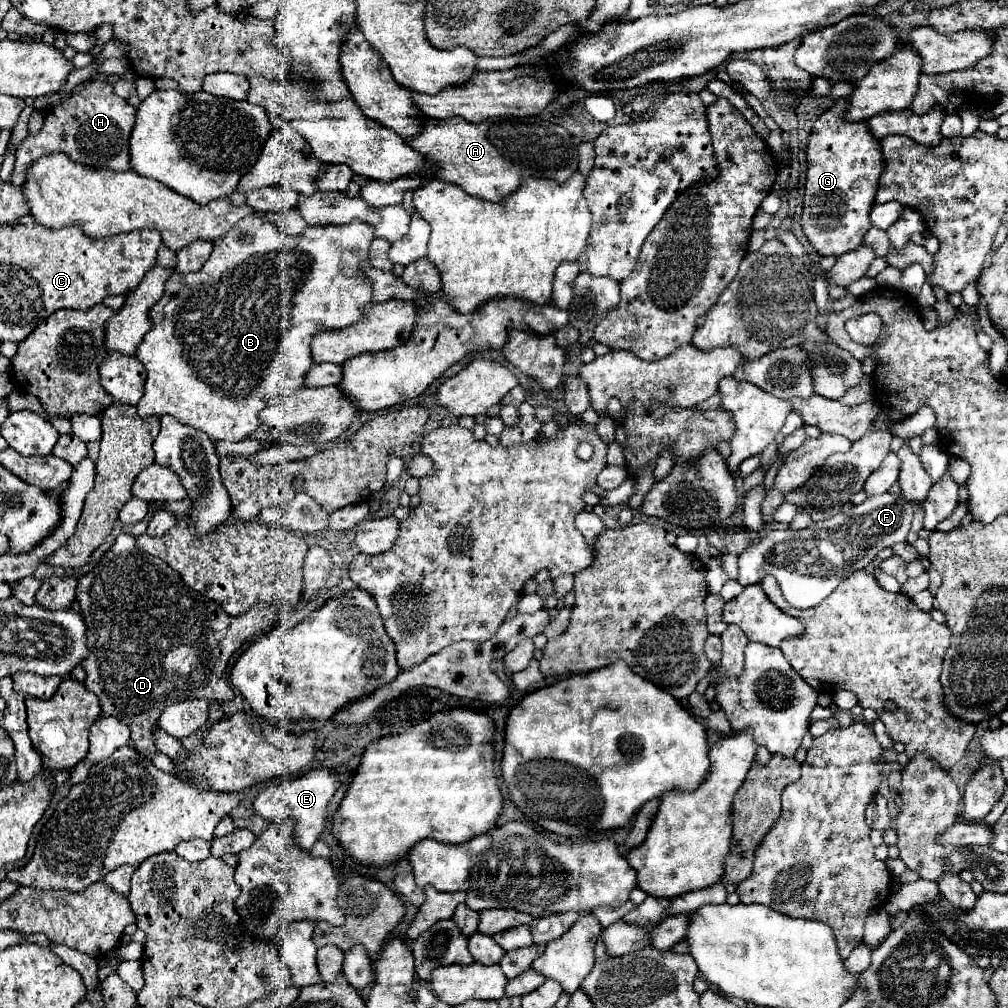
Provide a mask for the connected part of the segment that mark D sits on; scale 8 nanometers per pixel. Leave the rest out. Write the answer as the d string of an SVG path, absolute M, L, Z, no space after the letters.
M119 534L117 540L113 542L113 546L103 554L103 558L99 560L99 564L93 566L91 572L87 572L85 576L79 578L79 590L77 590L77 602L79 602L79 608L81 608L81 614L87 622L87 648L89 648L89 658L83 662L85 670L87 670L87 690L89 692L95 692L95 696L99 698L101 702L101 708L103 708L103 714L105 716L113 716L117 720L121 720L123 724L129 726L131 730L131 746L143 756L143 758L153 758L157 754L157 746L155 746L155 738L153 738L153 732L159 728L159 716L163 714L163 710L169 706L169 704L175 704L175 702L183 702L183 700L193 700L193 698L207 698L207 700L217 700L217 702L225 702L225 700L233 700L235 694L233 690L229 688L227 680L225 680L225 670L227 670L227 662L231 658L231 654L247 640L251 638L253 634L257 632L263 632L267 630L269 626L277 624L283 616L291 616L295 608L285 608L285 606L255 606L251 610L247 610L245 614L239 614L239 616L227 616L227 612L223 612L223 608L205 598L203 594L195 592L193 588L189 588L181 576L171 570L169 564L165 564L161 558L155 558L147 552L143 552L137 542L135 542L135 536L131 534Z

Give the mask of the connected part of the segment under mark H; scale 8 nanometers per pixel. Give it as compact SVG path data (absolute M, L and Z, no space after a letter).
M101 80L85 82L83 88L73 92L67 100L53 106L45 114L43 128L33 136L29 134L19 146L17 146L17 160L15 170L11 176L11 182L17 186L23 186L27 170L35 160L41 156L47 156L51 152L63 152L73 162L93 166L93 168L109 168L109 170L131 170L129 164L129 138L135 124L135 106L131 106L127 100L119 98L113 92L113 86Z

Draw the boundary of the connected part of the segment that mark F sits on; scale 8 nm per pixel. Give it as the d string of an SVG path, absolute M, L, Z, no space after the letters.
M879 494L855 506L849 514L835 514L805 530L773 530L739 556L739 582L759 584L767 574L779 580L783 596L795 608L811 608L827 598L847 574L865 568L879 550L905 542L917 502L903 494Z

